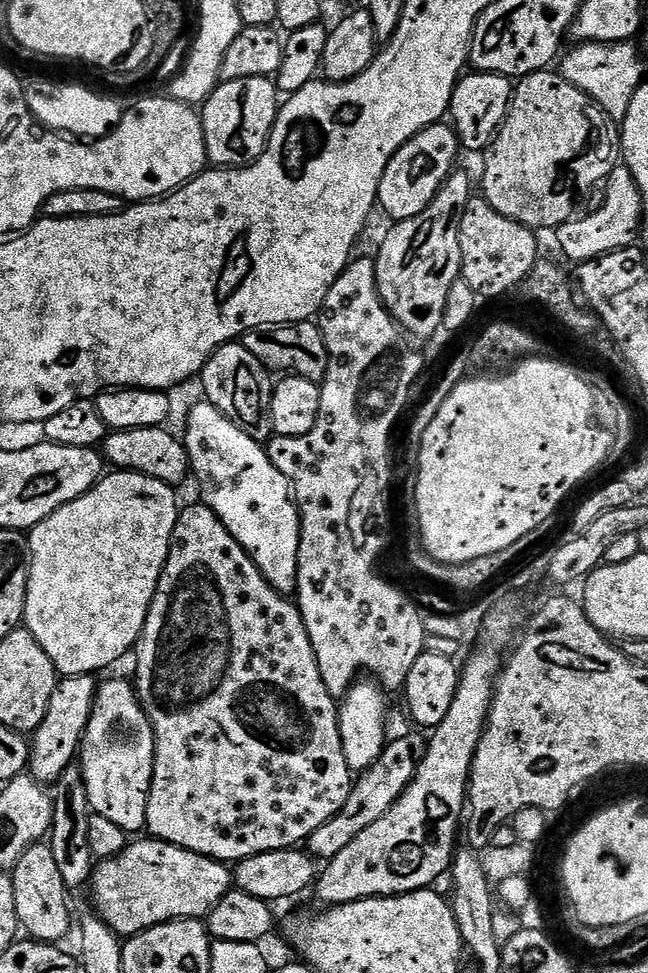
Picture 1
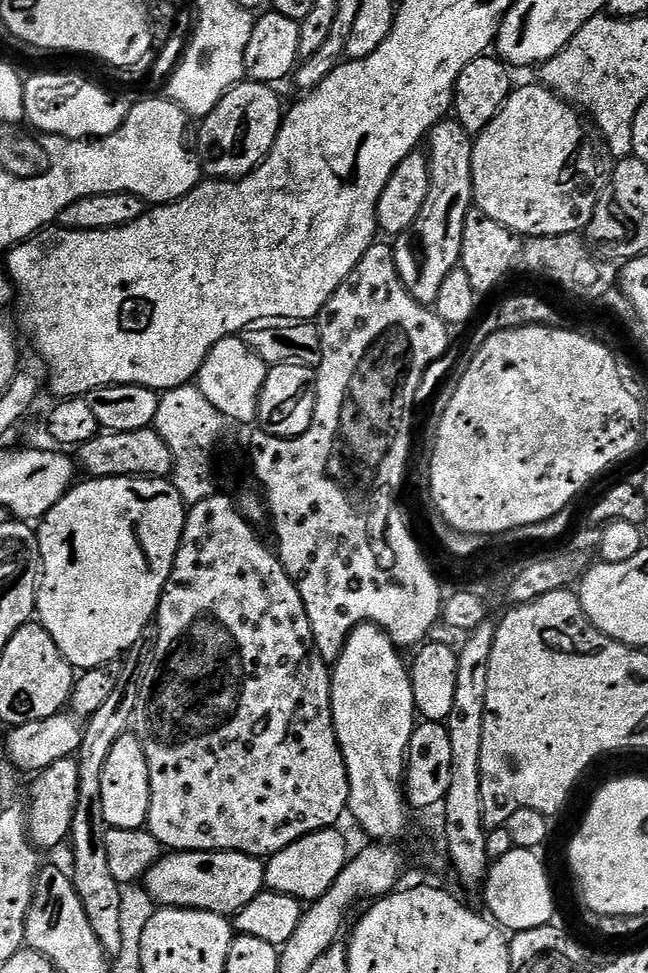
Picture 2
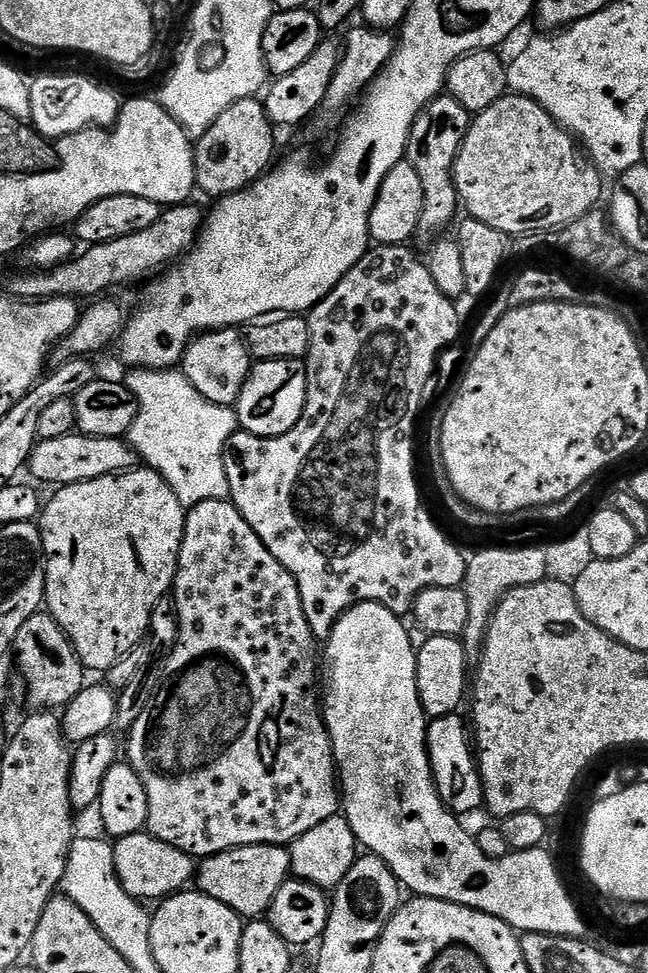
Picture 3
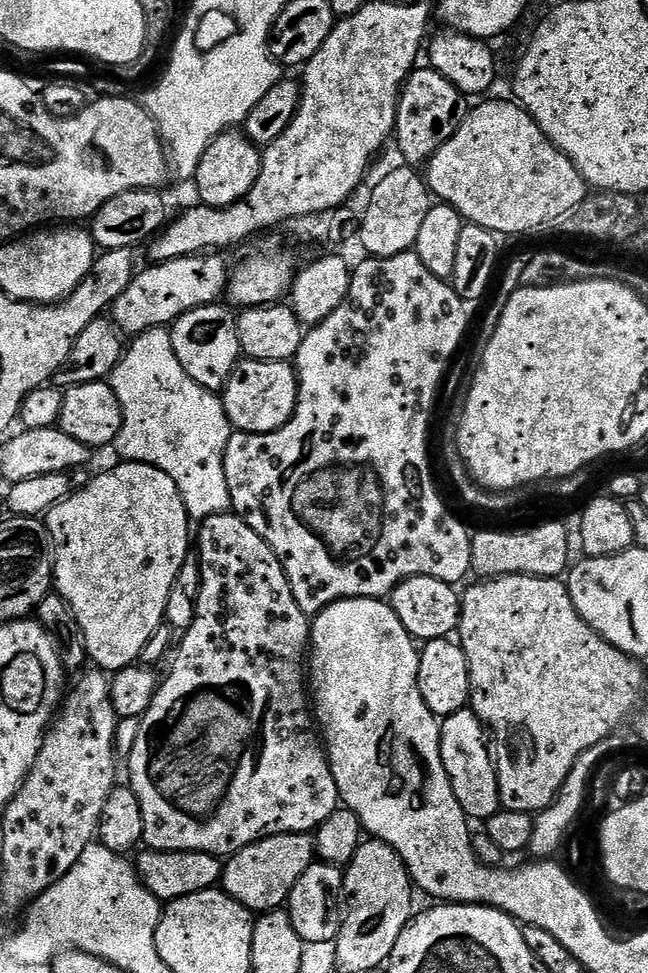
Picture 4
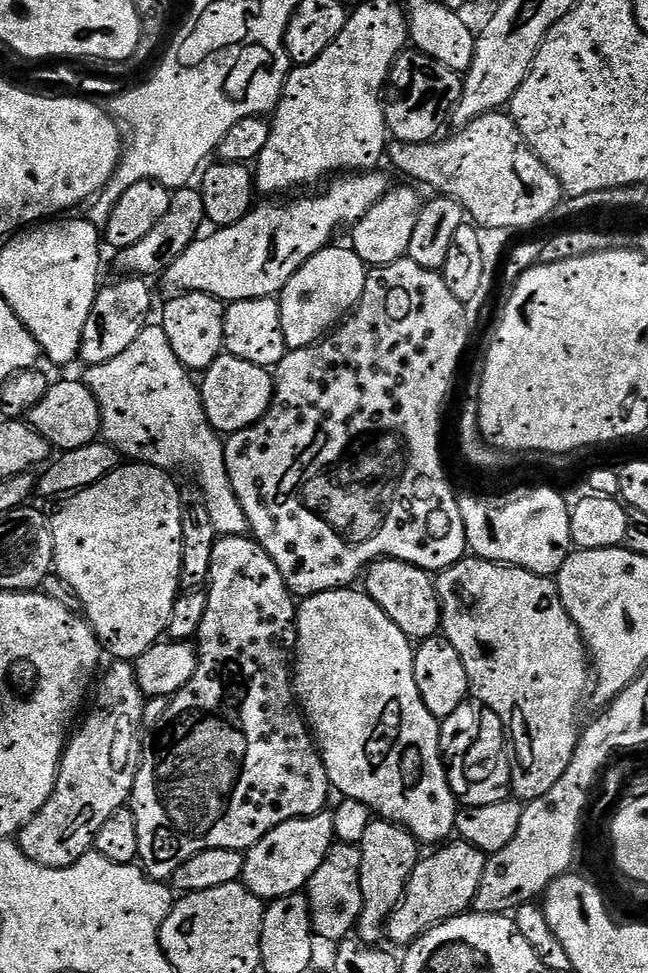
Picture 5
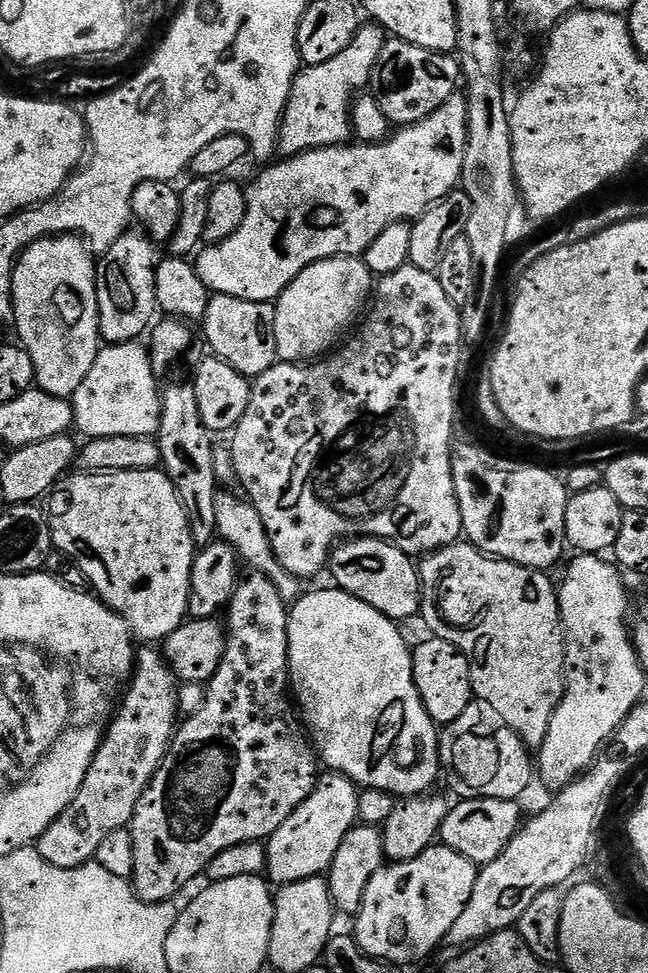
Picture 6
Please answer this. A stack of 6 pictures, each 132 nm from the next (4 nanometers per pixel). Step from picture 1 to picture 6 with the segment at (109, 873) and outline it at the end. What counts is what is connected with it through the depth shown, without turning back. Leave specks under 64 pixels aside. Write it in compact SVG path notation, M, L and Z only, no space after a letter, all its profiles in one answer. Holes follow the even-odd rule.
M325 771L317 779L316 788L308 795L306 802L302 802L302 806L298 806L298 810L294 810L294 814L290 814L290 818L286 818L286 822L282 822L282 826L278 826L278 830L274 830L274 834L268 837L267 879L273 885L283 886L327 873L328 867L334 862L334 854L338 854L338 846L342 846L342 838L346 838L346 834L358 823L359 797L358 785L350 778L341 772Z

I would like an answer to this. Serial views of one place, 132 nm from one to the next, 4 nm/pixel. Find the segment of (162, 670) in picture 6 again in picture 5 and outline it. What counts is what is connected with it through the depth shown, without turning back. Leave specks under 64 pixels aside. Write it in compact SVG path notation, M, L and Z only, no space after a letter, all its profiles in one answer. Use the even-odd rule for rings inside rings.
M127 660L112 662L108 673L102 676L99 677L94 688L96 709L88 717L85 715L79 721L80 729L78 724L64 749L64 757L60 760L60 773L56 776L56 789L52 791L52 797L38 815L18 833L18 843L26 858L47 868L65 868L81 860L86 853L93 851L96 835L98 830L102 830L106 818L110 818L110 814L125 807L132 799L134 782L142 759L140 732L142 733L144 728L146 697L144 691L138 686L135 667Z

